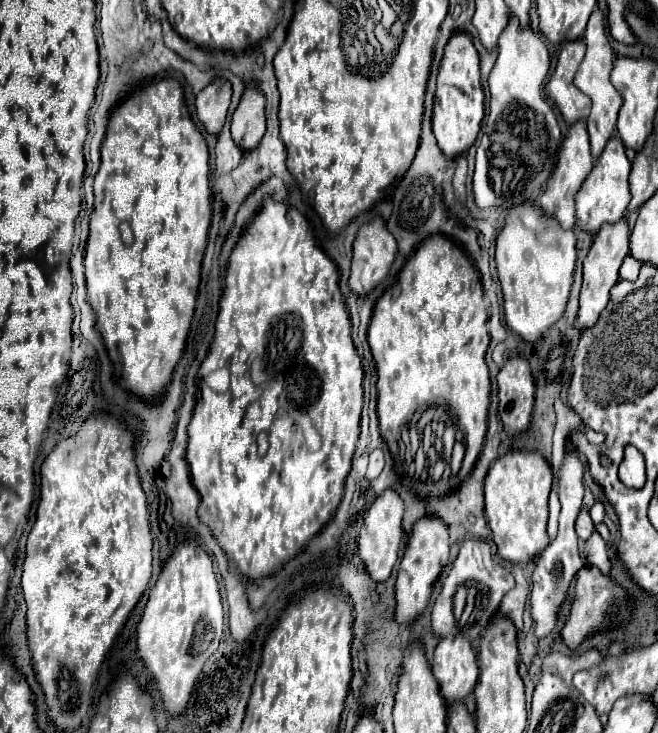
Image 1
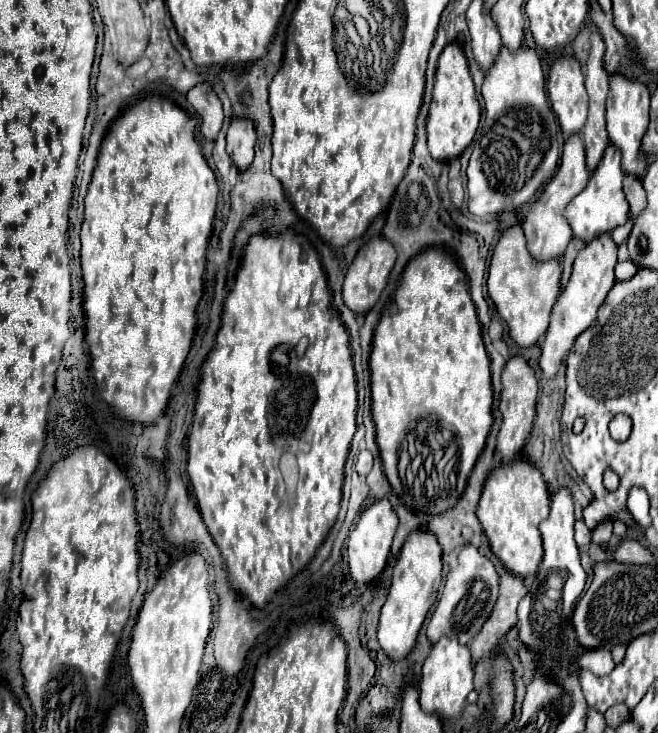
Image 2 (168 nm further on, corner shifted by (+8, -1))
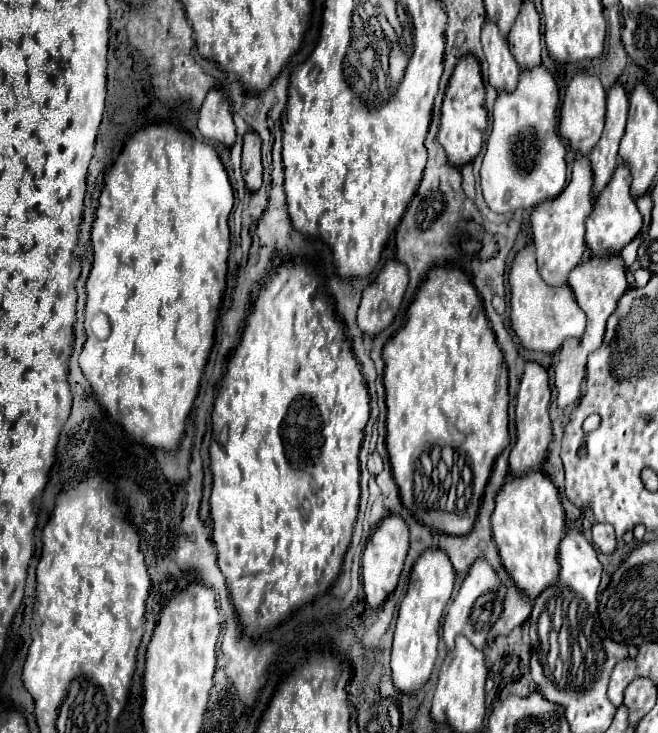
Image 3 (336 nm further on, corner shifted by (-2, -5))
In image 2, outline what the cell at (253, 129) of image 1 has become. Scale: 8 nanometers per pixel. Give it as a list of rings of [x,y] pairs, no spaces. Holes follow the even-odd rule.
[[[232,118],[228,128],[228,156],[232,164],[244,172],[250,168],[254,160],[254,144],[256,144],[256,130],[254,124],[246,118]]]

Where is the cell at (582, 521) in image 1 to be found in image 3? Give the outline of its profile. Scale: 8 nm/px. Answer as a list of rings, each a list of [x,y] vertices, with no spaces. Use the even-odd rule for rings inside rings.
[[[594,524],[592,526],[592,542],[602,554],[612,554],[616,548],[614,530],[608,524]]]

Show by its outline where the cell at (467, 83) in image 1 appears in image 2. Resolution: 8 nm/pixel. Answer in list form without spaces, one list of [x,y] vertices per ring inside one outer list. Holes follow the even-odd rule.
[[[458,44],[446,46],[438,60],[438,70],[436,70],[436,84],[434,84],[434,94],[432,94],[432,104],[430,104],[430,114],[426,120],[426,130],[428,130],[428,150],[434,160],[450,160],[458,158],[462,150],[472,142],[480,122],[480,104],[476,100],[474,92],[474,82],[468,70],[468,60]]]

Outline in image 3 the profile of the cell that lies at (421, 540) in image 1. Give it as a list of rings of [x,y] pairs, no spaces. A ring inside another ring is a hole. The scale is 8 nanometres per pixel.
[[[440,548],[424,550],[410,572],[408,592],[400,602],[392,646],[392,680],[400,692],[418,690],[432,672],[438,654],[438,626],[444,608],[452,596],[454,578],[456,572],[450,564],[450,558]]]

